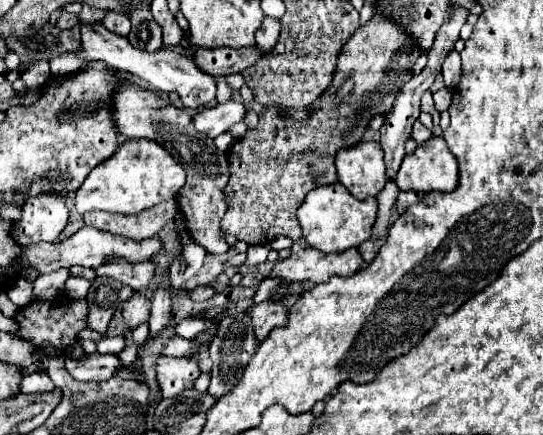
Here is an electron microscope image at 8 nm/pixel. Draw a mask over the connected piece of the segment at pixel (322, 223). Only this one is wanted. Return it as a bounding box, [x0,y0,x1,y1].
[297,185,377,253]

